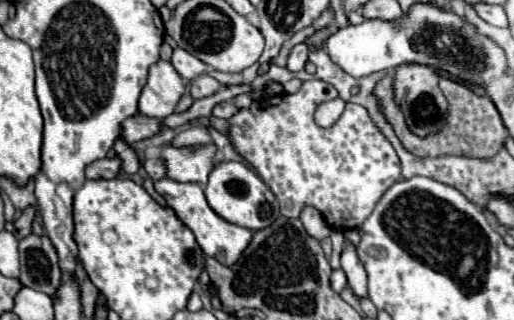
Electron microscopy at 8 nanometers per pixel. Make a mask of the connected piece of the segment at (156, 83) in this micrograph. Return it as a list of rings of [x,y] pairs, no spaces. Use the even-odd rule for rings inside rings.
[[[159,59],[149,67],[147,85],[139,99],[139,113],[165,119],[171,115],[185,91],[185,83],[169,61]]]

